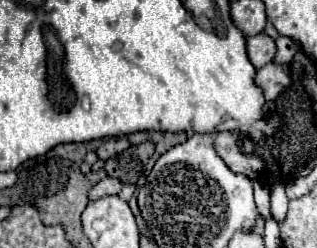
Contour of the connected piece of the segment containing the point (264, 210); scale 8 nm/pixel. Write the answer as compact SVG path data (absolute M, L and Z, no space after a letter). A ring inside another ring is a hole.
M252 177L252 185L254 185L254 199L256 199L256 207L262 213L262 217L270 217L270 191L268 187L258 179Z

